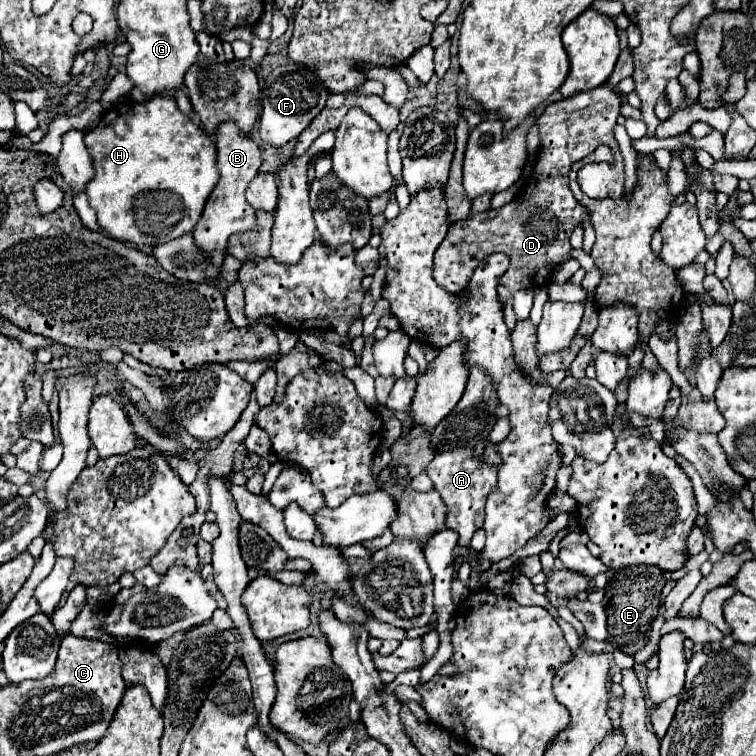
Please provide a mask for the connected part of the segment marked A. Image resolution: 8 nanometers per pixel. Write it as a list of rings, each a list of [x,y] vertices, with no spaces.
[[[455,448],[449,452],[439,452],[433,462],[427,466],[427,474],[433,480],[435,490],[445,502],[447,508],[447,528],[459,532],[459,546],[467,546],[473,532],[483,526],[485,518],[485,500],[497,484],[497,468],[501,458],[495,450],[485,448],[481,458],[473,456],[471,448]]]

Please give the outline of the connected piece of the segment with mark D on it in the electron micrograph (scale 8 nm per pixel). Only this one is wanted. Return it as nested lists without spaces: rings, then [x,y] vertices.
[[[605,84],[549,104],[545,112],[537,118],[541,148],[535,164],[535,174],[529,180],[527,188],[503,208],[473,214],[467,220],[461,220],[449,228],[445,240],[435,252],[435,282],[447,292],[459,294],[465,288],[465,274],[473,274],[477,262],[481,262],[493,252],[503,252],[509,256],[511,264],[497,286],[499,302],[507,304],[509,300],[513,300],[513,294],[517,290],[545,286],[555,266],[571,258],[569,236],[589,216],[589,210],[575,200],[569,188],[567,174],[571,170],[571,164],[591,154],[597,146],[606,145],[612,151],[620,151],[613,136],[619,106],[621,96]]]

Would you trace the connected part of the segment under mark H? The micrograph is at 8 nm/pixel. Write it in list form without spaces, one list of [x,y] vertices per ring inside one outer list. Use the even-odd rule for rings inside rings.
[[[153,96],[145,102],[115,104],[101,116],[101,122],[85,134],[85,146],[93,158],[95,170],[85,192],[89,206],[97,214],[99,226],[111,238],[135,244],[141,250],[189,234],[201,216],[207,196],[219,180],[215,168],[215,142],[189,116],[179,112],[175,98],[171,96]]]

